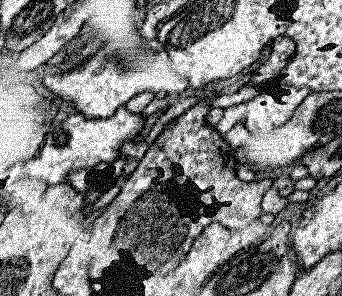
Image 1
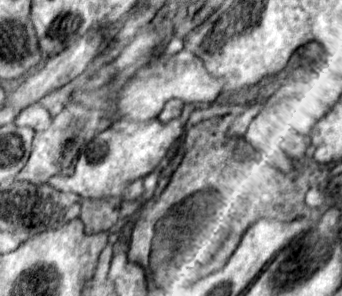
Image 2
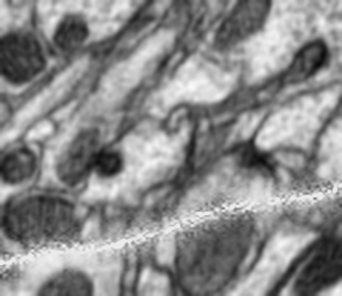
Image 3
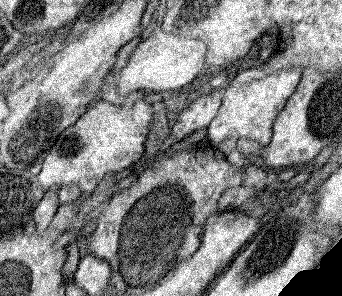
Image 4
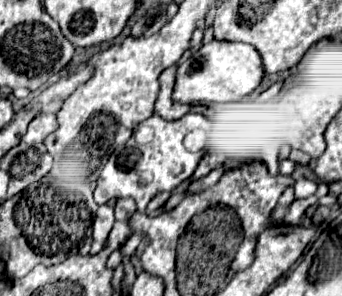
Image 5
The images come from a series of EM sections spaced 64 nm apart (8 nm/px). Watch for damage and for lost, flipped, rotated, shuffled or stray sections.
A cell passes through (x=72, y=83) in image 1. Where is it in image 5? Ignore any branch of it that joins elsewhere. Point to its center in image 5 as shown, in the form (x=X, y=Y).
(x=227, y=71)

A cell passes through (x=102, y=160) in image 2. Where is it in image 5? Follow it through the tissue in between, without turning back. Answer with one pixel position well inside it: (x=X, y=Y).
(x=156, y=161)

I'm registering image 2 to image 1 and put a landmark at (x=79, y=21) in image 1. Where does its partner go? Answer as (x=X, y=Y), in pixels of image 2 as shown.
(x=106, y=37)

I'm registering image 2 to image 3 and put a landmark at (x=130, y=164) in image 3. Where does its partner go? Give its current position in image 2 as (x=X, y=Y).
(x=120, y=152)

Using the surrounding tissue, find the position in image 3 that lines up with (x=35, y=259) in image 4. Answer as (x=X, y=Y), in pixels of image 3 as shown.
(x=94, y=268)

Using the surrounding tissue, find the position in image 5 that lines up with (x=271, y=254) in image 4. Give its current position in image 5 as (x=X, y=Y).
(x=326, y=267)

